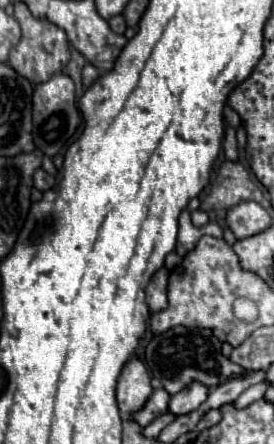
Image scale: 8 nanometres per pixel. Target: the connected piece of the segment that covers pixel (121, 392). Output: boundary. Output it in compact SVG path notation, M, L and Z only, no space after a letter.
M131 357L125 363L117 381L117 403L119 403L121 415L129 417L131 413L139 411L149 399L151 391L153 391L151 379L143 361L137 357Z

